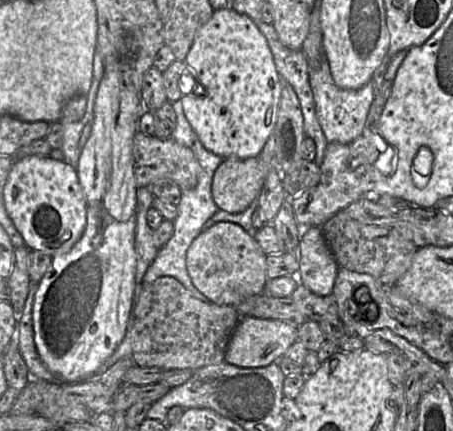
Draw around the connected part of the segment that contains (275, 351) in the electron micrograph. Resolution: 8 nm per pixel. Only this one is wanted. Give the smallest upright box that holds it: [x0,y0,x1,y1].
[224,316,298,368]

